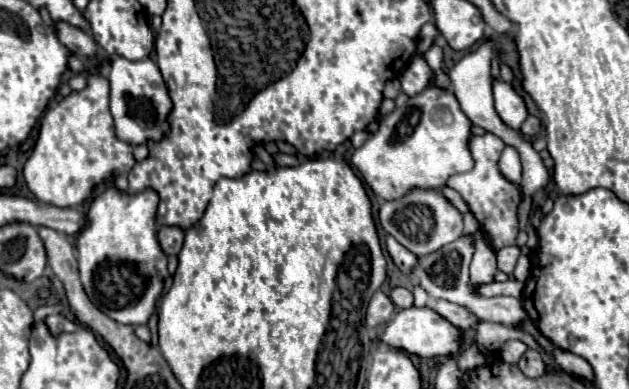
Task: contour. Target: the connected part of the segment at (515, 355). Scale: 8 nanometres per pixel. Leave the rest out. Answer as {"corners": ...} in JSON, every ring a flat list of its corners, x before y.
{"corners":[[508,340,502,348,500,348,500,358,508,364,516,364,520,360,520,356,524,354,526,344,520,340]]}

